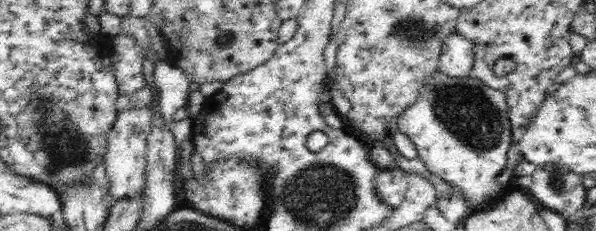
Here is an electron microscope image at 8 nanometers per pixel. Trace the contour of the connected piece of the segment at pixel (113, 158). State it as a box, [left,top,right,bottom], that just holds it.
[105,108,150,202]

